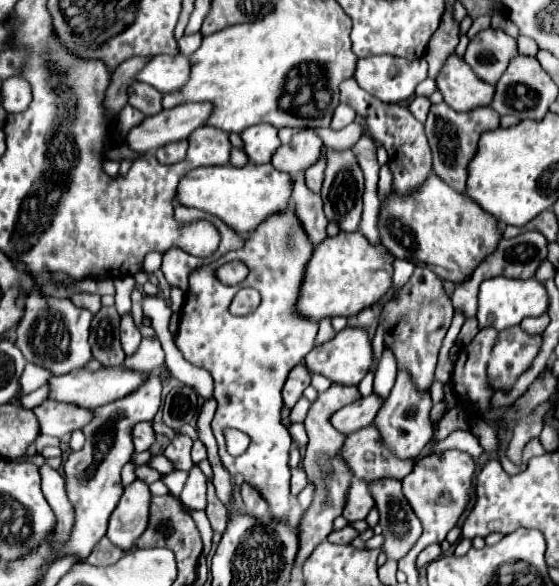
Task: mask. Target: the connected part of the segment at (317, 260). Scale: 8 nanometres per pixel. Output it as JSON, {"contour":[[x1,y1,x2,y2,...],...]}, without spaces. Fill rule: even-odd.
{"contour":[[354,231,354,233,338,233,334,237,326,237,322,243,314,245,314,253,306,265,306,273,304,273,304,281,302,281,302,289,298,293,298,301,296,301,296,313,320,323,324,317,352,317,358,311,362,311,364,307,376,303,392,285,392,255,384,249,384,247,374,247,370,245,370,241]]}

